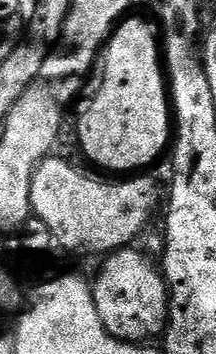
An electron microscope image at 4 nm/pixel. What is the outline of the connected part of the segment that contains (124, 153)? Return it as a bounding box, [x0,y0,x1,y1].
[80,17,170,175]

